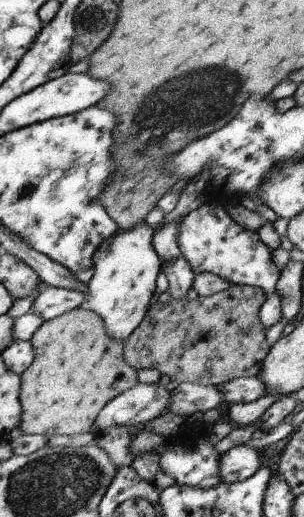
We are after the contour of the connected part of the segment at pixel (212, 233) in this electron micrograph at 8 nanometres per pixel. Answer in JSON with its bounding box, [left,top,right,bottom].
[177,203,281,329]

